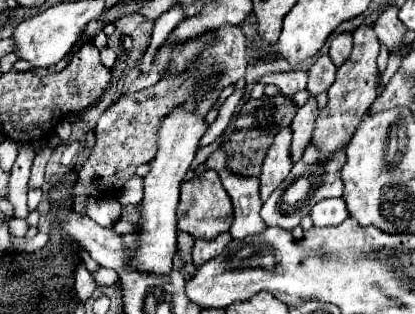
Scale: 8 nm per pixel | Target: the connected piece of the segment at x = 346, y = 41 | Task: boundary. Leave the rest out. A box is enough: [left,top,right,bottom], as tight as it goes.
[329,33,353,67]

